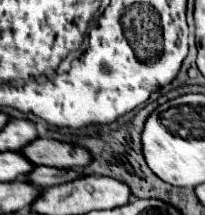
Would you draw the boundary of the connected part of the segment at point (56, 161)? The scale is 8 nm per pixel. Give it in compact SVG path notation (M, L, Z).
M37 138L35 142L29 142L27 146L23 146L21 154L35 166L83 168L91 162L91 154L85 148L47 138Z

